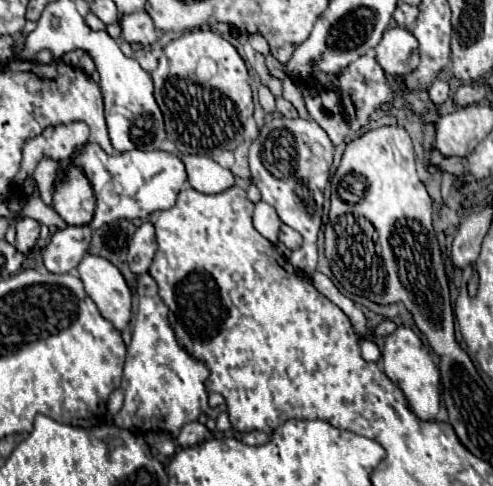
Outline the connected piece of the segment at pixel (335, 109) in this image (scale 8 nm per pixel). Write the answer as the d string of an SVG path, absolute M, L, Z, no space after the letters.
M329 87L327 93L323 93L323 109L327 113L331 113L331 115L337 115L341 111L341 107L339 107L339 95L331 93L331 91L335 91L335 87Z

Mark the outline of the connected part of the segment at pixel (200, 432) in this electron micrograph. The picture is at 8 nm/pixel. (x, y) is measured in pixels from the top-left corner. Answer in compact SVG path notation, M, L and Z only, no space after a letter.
M195 421L195 423L187 423L187 425L181 429L177 441L179 441L181 447L191 447L191 445L201 443L203 439L211 439L211 437L213 437L213 431L209 431L203 423Z

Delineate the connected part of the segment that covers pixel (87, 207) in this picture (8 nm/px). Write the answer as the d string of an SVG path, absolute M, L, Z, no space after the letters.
M67 167L65 175L55 179L55 205L53 209L69 225L89 225L95 211L95 195L91 181L83 175L81 167Z

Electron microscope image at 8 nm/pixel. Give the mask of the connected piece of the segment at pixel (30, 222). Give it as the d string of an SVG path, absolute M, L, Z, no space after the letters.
M25 217L23 221L17 223L17 241L15 247L19 253L29 255L29 251L37 245L39 239L39 223L35 219Z

